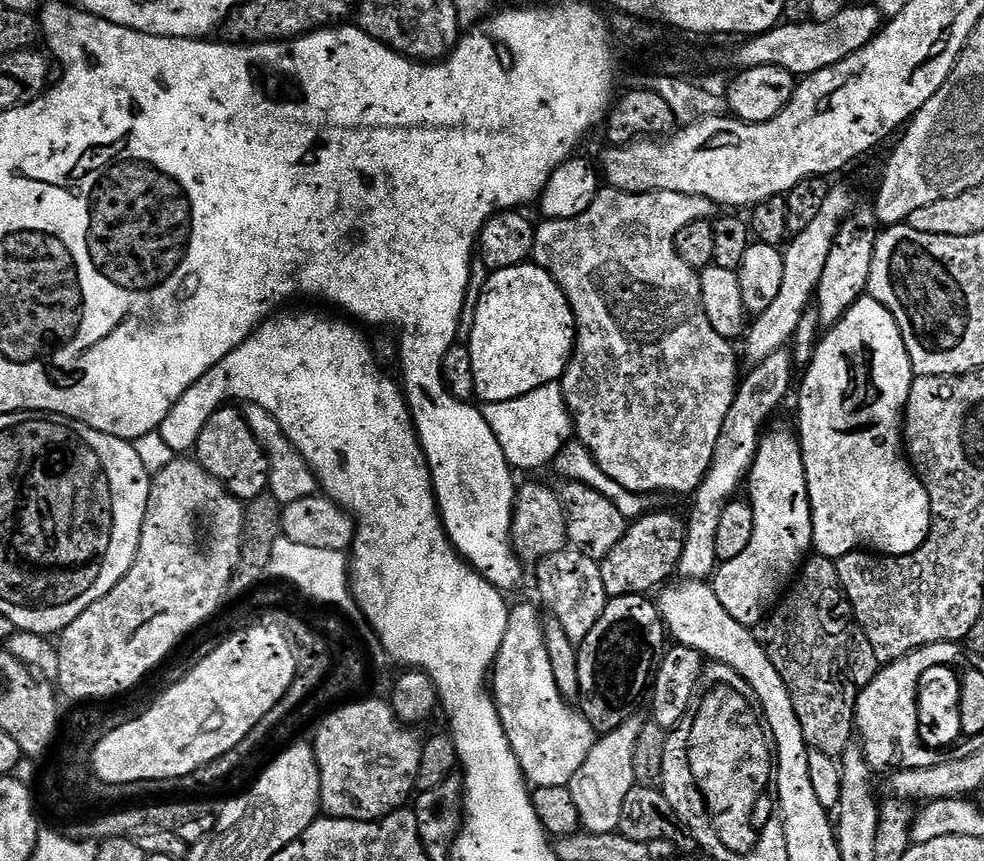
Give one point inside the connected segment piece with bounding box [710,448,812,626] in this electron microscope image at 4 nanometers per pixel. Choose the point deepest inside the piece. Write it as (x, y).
(751, 585)

